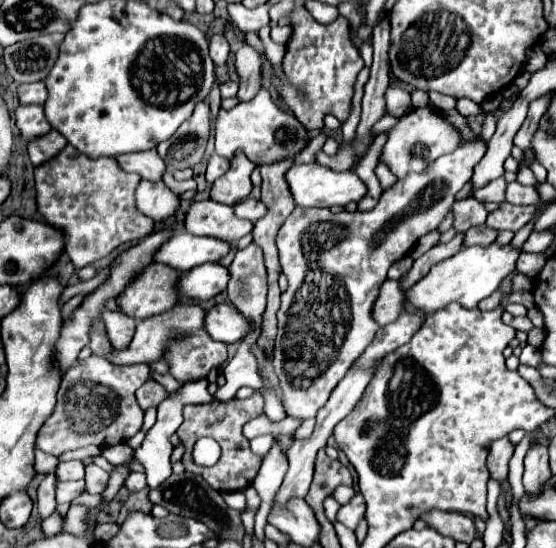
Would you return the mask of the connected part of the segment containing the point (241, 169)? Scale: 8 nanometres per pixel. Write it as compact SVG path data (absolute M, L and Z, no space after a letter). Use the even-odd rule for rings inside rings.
M237 152L237 156L231 160L229 172L211 184L211 200L229 204L229 206L245 200L253 190L253 184L249 178L253 168L255 164L249 158L245 158L241 152Z

